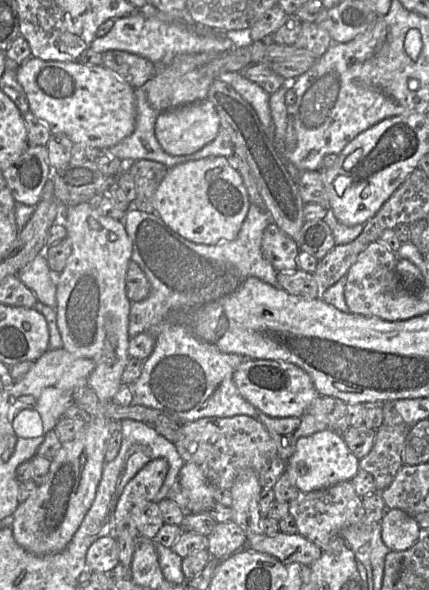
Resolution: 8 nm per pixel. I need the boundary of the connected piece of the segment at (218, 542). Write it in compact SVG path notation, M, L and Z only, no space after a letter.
M234 521L217 523L207 538L208 551L216 560L224 560L248 544L244 531Z

